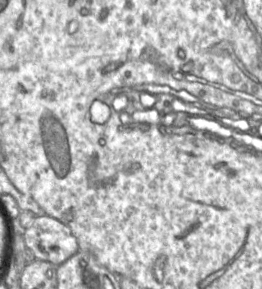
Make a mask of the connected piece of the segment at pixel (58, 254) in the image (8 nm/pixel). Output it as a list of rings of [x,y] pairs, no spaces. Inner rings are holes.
[[[37,216],[32,225],[23,230],[26,247],[38,260],[59,266],[79,251],[77,239],[70,228],[48,216]]]

